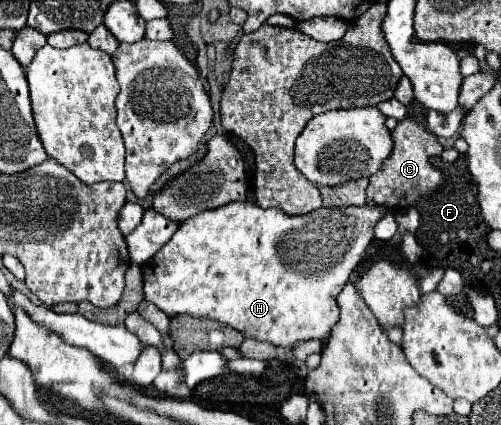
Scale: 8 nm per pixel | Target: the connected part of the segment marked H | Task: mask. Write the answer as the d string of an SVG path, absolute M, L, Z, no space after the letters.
M230 202L206 210L180 224L156 258L150 258L144 270L144 296L164 314L188 314L228 324L246 338L264 340L276 346L294 346L300 340L326 340L336 326L338 294L350 280L352 270L362 260L372 240L374 224L388 212L386 206L348 206L320 208L310 214L290 216L276 208L260 208L252 202Z

